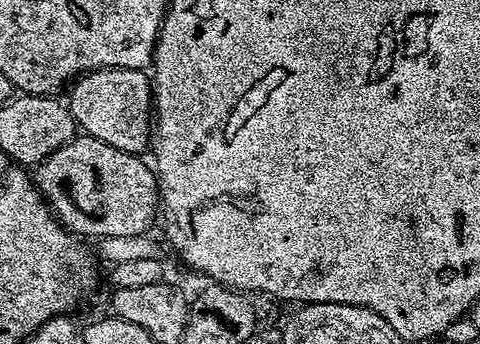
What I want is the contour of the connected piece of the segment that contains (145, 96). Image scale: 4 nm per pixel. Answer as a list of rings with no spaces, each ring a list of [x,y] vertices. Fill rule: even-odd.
[[[96,68],[94,72],[86,72],[72,81],[71,87],[68,89],[69,100],[67,99],[67,107],[73,116],[73,121],[76,122],[78,129],[84,135],[94,136],[102,142],[107,142],[108,146],[115,146],[118,150],[123,150],[132,153],[144,153],[150,147],[151,133],[155,128],[155,101],[153,98],[153,81],[148,71],[139,68]]]

